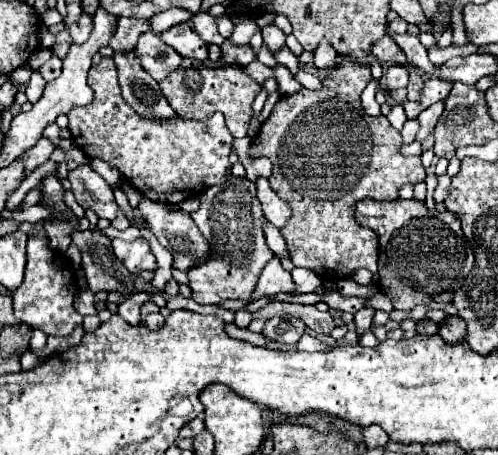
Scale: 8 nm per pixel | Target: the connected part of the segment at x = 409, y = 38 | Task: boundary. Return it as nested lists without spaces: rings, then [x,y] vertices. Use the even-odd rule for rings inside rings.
[[[404,33],[404,35],[394,35],[392,39],[394,39],[394,41],[398,43],[398,47],[406,53],[406,59],[408,59],[410,65],[418,67],[422,73],[428,73],[428,75],[434,73],[436,67],[430,63],[428,51],[424,49],[424,45],[420,43],[420,39],[418,39],[416,35]]]

